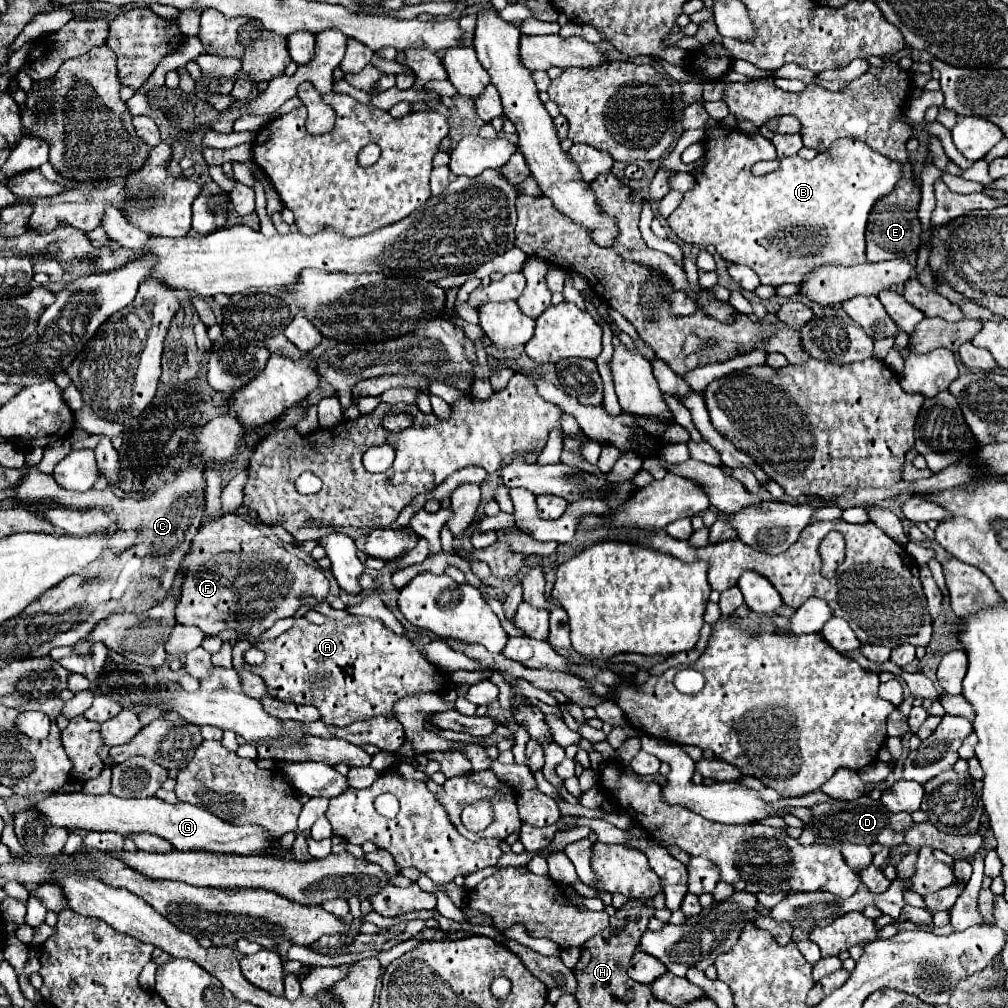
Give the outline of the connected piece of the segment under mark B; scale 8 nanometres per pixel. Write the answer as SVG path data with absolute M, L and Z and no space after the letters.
M714 127L710 129L706 135L704 135L704 147L706 147L706 163L698 169L694 169L694 177L696 177L696 185L692 191L686 191L684 193L684 199L682 203L672 211L668 225L670 229L686 243L696 243L696 245L714 245L716 251L720 253L720 257L724 261L730 261L730 263L738 263L738 265L746 265L750 269L754 269L760 277L760 281L764 285L772 285L772 287L778 287L778 285L784 285L784 283L800 283L806 279L806 275L822 265L852 265L852 263L864 263L866 261L866 255L864 255L864 231L866 231L866 223L868 223L868 215L872 211L872 205L876 201L880 201L880 197L886 197L894 187L896 183L904 177L904 165L886 157L886 155L880 155L878 151L872 151L872 147L868 147L864 141L860 139L852 139L852 137L844 137L844 139L836 139L830 147L828 153L818 153L812 161L804 161L800 159L798 155L794 157L784 157L780 159L780 165L778 169L774 169L772 173L766 173L766 175L752 175L752 167L758 163L758 161L770 161L770 159L776 159L776 149L774 145L764 139L762 135L754 135L754 137L748 137L744 133L740 133L736 127Z

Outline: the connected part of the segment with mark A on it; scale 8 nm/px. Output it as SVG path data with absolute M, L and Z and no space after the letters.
M348 615L340 623L328 621L322 625L308 623L306 619L296 619L286 633L272 641L256 643L256 647L266 655L266 659L260 665L248 665L248 669L264 679L268 695L284 703L314 705L318 707L322 721L336 727L346 727L354 721L366 721L372 717L394 717L394 703L398 699L418 693L442 695L450 683L448 675L428 663L410 639L396 635L380 619L370 617Z

